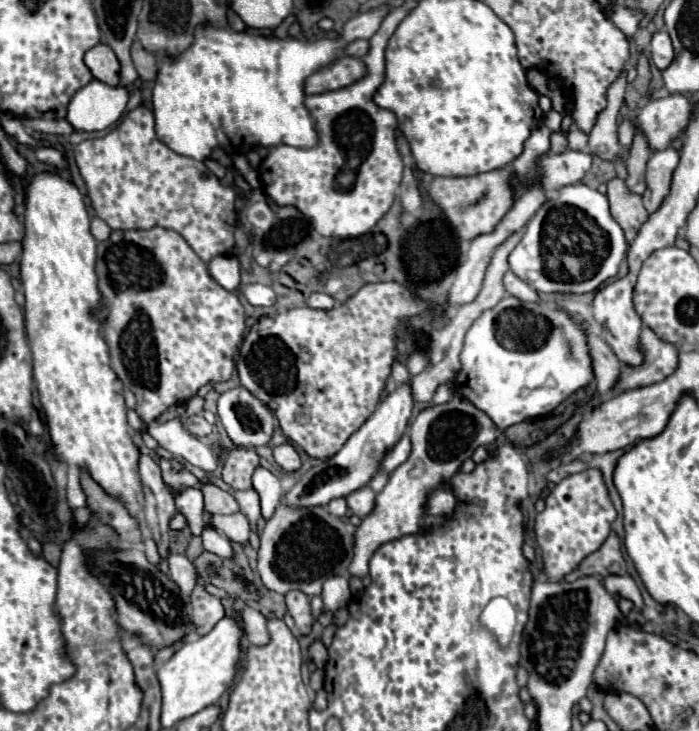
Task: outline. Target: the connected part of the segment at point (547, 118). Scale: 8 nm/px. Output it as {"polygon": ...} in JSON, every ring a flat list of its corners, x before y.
{"polygon":[[550,110,544,116,544,123,549,129,554,131,561,131,561,123,563,119,563,114,558,113,554,110]]}

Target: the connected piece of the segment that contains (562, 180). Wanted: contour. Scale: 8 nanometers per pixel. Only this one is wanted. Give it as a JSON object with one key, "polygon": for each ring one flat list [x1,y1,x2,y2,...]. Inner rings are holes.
{"polygon":[[546,152,546,156,542,156,542,188,554,192,566,184,576,184,586,176,590,166,592,156,586,152]]}

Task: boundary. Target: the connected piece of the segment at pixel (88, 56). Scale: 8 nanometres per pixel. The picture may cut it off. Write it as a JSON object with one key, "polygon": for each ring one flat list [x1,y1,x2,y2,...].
{"polygon":[[96,44,84,54,84,64,90,68,92,78,108,86,118,86,120,82,120,64,114,50,106,44]]}

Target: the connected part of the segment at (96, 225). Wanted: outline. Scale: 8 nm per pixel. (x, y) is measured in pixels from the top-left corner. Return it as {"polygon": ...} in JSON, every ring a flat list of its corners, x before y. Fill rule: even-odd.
{"polygon":[[92,218,92,224,90,224,90,228,92,228,92,236,100,242,100,240,106,240,108,236,110,236,110,226,104,222,104,220,100,220,100,218]]}

